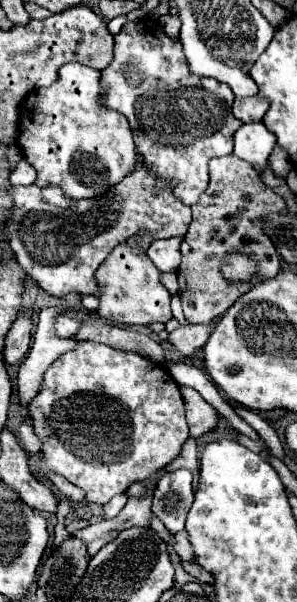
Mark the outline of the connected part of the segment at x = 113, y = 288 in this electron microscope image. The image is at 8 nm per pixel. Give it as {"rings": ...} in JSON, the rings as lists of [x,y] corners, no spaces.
{"rings":[[[117,246],[109,256],[107,262],[97,270],[97,282],[101,286],[99,294],[99,316],[119,324],[153,324],[161,322],[167,324],[171,316],[171,294],[161,284],[161,272],[149,260],[149,256],[131,254],[131,248]]]}

